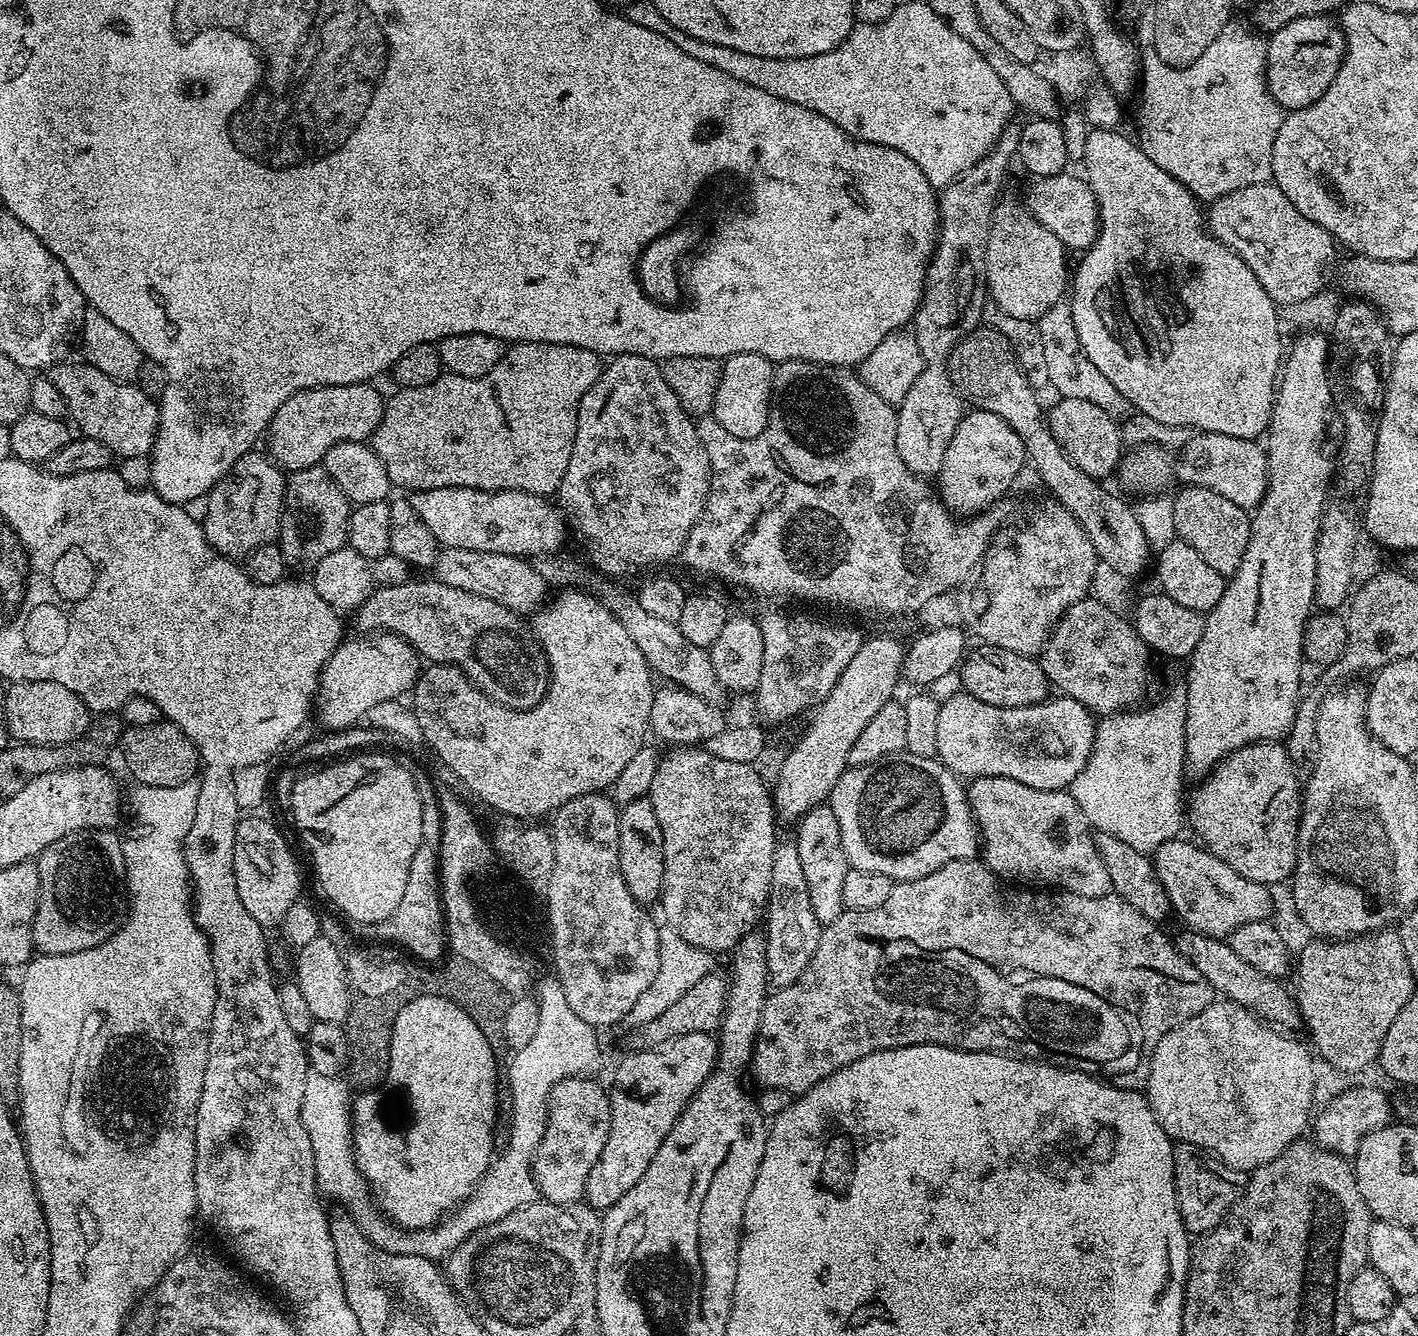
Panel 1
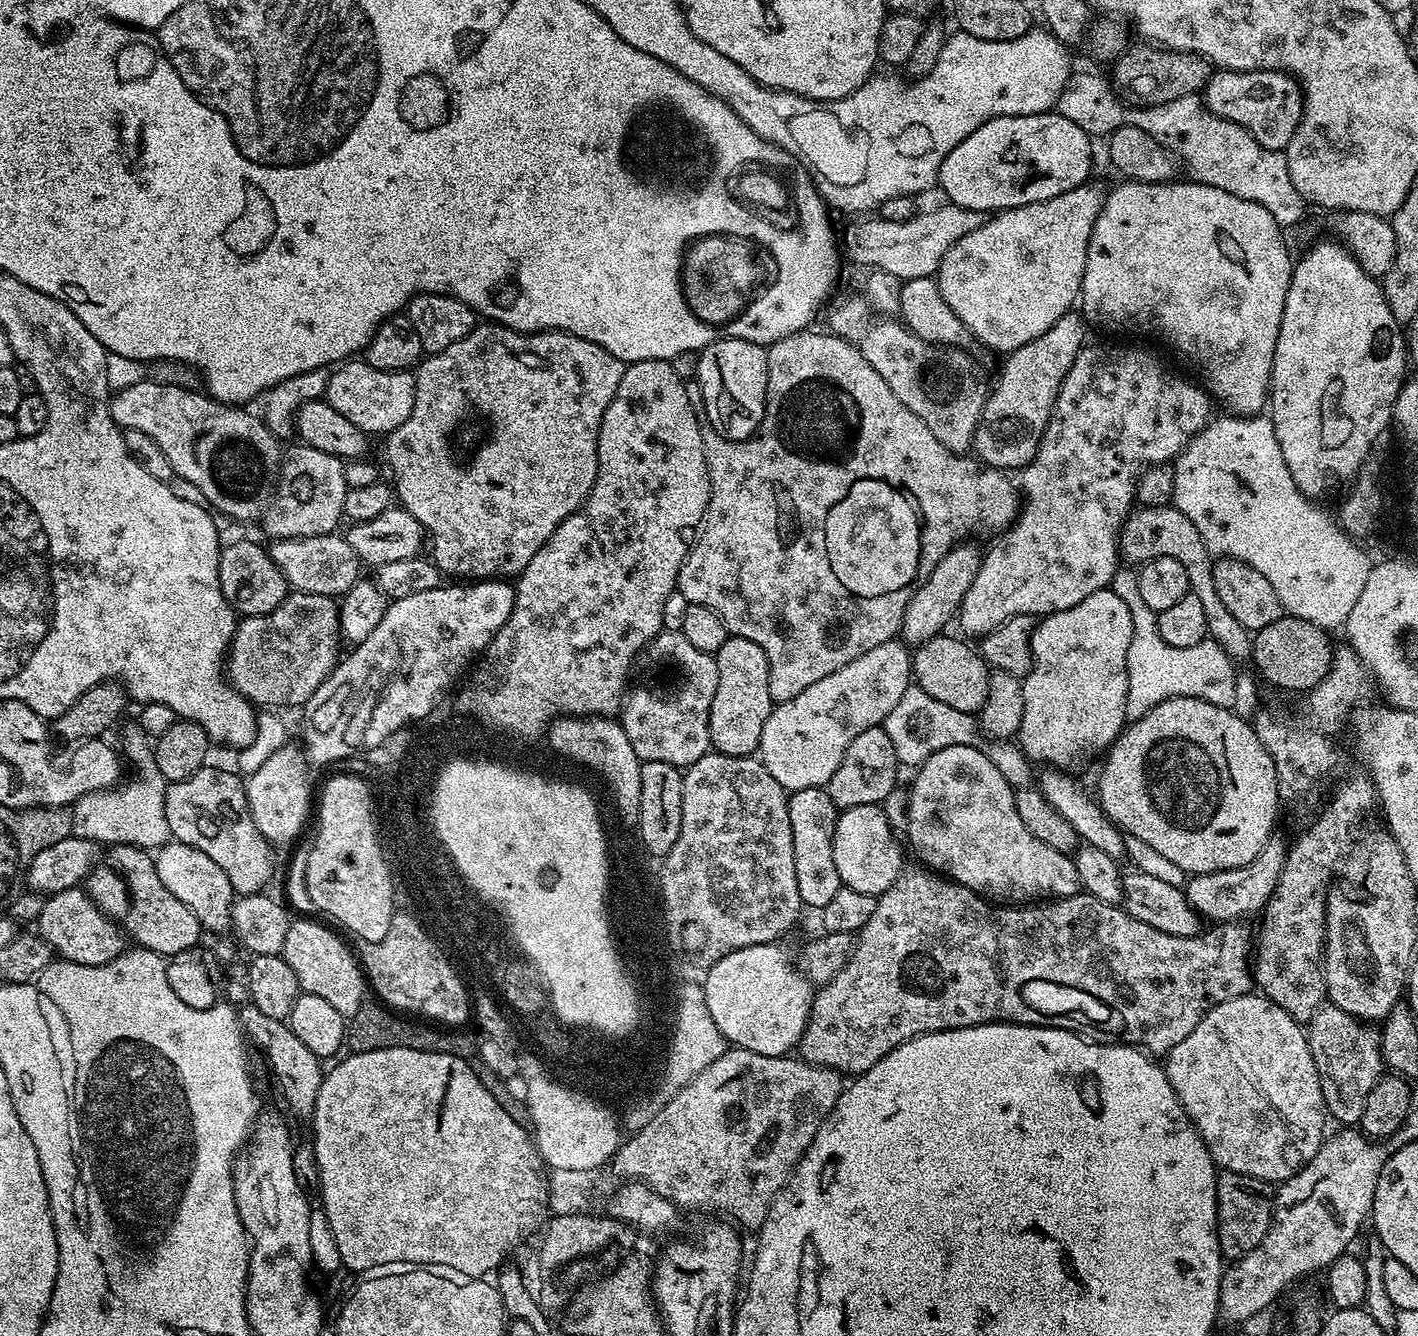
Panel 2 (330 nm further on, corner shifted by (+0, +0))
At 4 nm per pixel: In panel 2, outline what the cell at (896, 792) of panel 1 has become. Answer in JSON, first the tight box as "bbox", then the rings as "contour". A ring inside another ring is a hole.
{"bbox":[834,804,905,897],"contour":[[[875,804],[845,808],[836,817],[834,830],[834,866],[838,866],[838,874],[843,887],[858,890],[858,894],[870,894],[879,897],[898,878],[898,874],[905,867],[904,852],[892,833],[893,825],[890,823],[883,807]]]}

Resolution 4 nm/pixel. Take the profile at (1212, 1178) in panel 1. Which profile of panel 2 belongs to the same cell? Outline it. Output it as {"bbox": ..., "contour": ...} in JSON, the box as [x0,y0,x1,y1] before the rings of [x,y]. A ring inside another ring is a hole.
{"bbox":[1216,1171,1274,1262],"contour":[[[1221,1171],[1216,1178],[1216,1237],[1220,1243],[1221,1257],[1235,1262],[1254,1250],[1254,1246],[1266,1238],[1273,1211],[1274,1188],[1269,1181]]]}

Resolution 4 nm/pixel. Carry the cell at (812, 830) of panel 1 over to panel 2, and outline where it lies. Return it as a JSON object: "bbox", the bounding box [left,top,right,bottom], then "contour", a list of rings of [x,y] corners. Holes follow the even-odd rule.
{"bbox":[788,787,842,910],"contour":[[[827,787],[798,789],[788,797],[790,830],[794,834],[794,874],[798,874],[798,894],[805,909],[819,910],[842,887],[838,866],[834,866],[834,830],[838,809]]]}

